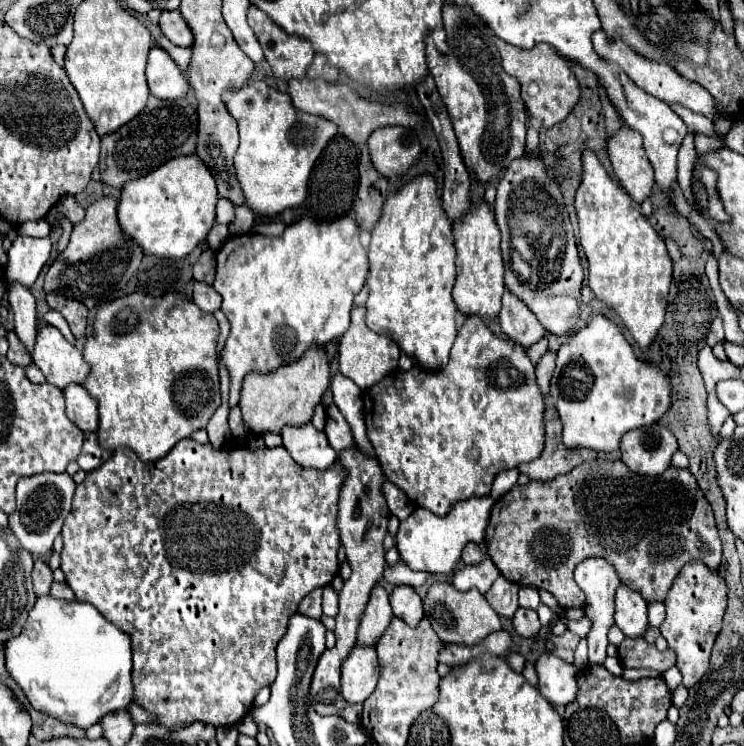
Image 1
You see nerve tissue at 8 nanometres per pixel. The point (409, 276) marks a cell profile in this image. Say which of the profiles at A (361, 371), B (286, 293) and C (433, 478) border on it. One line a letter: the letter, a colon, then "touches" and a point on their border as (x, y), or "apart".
A: touches (378, 332)
B: touches (368, 263)
C: touches (443, 365)

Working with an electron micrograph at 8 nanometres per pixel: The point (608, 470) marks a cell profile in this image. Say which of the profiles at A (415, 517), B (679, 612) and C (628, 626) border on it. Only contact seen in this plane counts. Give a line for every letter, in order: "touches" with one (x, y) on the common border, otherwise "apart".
A: touches (489, 520)
B: touches (683, 567)
C: touches (634, 590)

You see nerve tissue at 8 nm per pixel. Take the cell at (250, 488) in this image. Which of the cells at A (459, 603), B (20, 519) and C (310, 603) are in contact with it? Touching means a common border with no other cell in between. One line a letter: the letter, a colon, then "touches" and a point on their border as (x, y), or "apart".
A: apart
B: touches (70, 510)
C: touches (306, 595)

